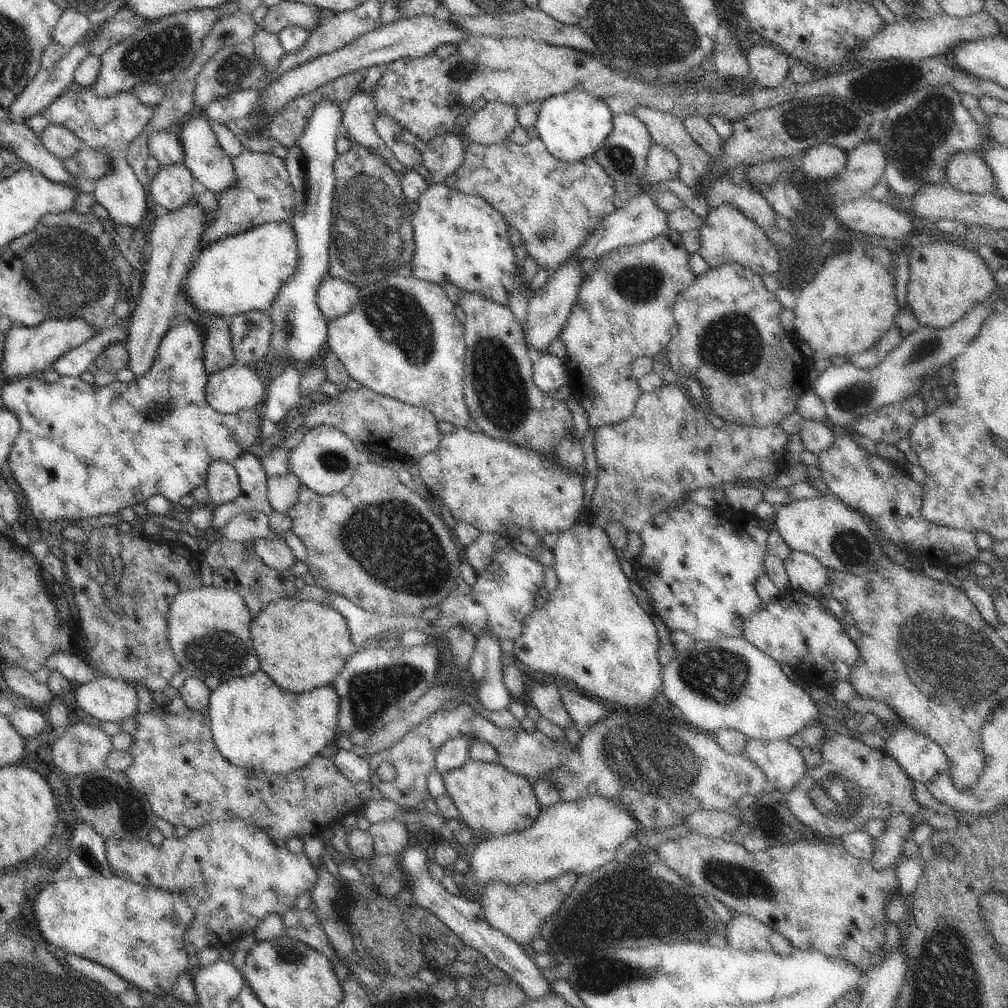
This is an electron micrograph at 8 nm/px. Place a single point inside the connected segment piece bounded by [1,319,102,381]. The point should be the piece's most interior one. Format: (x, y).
(28, 351)

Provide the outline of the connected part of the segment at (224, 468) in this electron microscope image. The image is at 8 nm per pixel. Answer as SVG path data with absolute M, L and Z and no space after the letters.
M222 460L212 462L205 483L212 503L220 509L225 503L234 501L241 492L239 477L232 463Z

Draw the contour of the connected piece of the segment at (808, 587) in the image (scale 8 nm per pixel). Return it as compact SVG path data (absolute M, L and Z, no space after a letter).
M792 551L784 560L784 568L790 581L790 590L801 590L812 596L827 591L833 573L812 554Z

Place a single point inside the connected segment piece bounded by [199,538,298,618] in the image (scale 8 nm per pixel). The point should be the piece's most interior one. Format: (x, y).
(237, 567)

